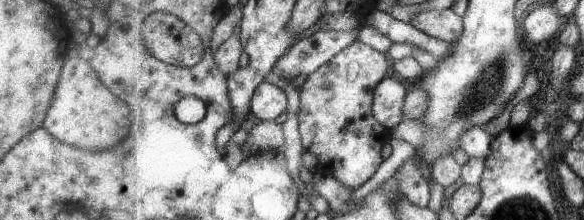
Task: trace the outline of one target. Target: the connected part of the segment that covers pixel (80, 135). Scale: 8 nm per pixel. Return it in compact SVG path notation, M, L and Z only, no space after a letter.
M77 55L63 60L52 102L41 126L64 144L88 152L102 152L126 136L132 118L128 106L98 80L89 62Z

